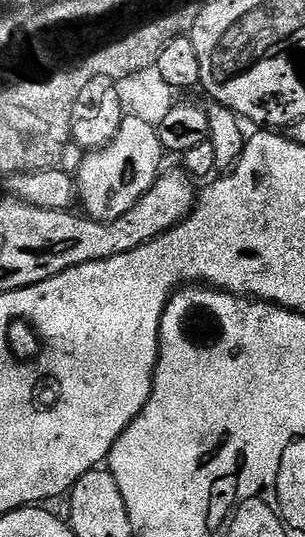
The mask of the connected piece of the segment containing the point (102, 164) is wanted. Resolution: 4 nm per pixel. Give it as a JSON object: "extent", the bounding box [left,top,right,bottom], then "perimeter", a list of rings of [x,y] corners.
{"extent":[75,114,166,221],"perimeter":[[[125,114],[113,140],[100,149],[85,152],[82,167],[75,174],[82,205],[84,201],[83,212],[94,221],[113,221],[126,215],[126,211],[130,211],[130,207],[134,207],[134,203],[138,203],[138,199],[154,187],[162,172],[160,164],[164,157],[166,150],[160,142],[157,126],[140,117]]]}

